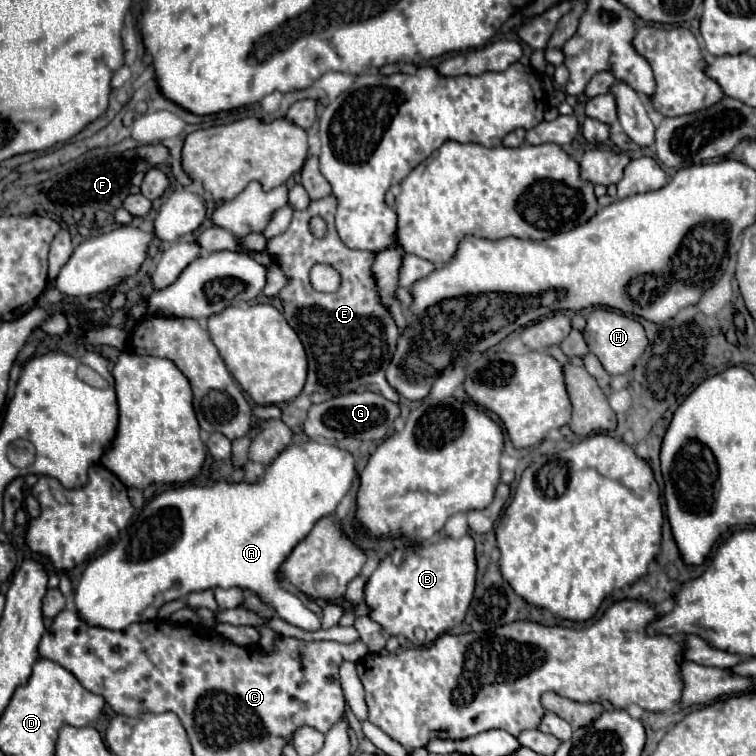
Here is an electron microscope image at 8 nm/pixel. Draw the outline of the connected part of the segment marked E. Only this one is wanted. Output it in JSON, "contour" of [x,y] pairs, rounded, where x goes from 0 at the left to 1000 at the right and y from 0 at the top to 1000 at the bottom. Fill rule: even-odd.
{"contour":[[[444,262],[415,265],[407,278],[389,278],[389,288],[381,304],[370,312],[354,317],[354,336],[370,349],[373,360],[384,373],[368,389],[376,402],[376,418],[381,429],[397,444],[405,468],[407,468],[407,503],[394,526],[373,540],[373,556],[386,566],[389,574],[397,574],[402,566],[405,545],[413,534],[429,532],[434,526],[489,516],[505,521],[508,526],[526,532],[526,519],[511,505],[511,487],[524,463],[529,444],[526,431],[521,429],[516,413],[500,399],[500,384],[489,362],[495,347],[495,333],[466,331],[455,325],[442,302]],[[426,286],[431,291],[431,312],[418,315],[410,307],[410,288]],[[415,349],[434,349],[447,357],[452,373],[444,386],[421,386],[410,376],[410,357]]]}

